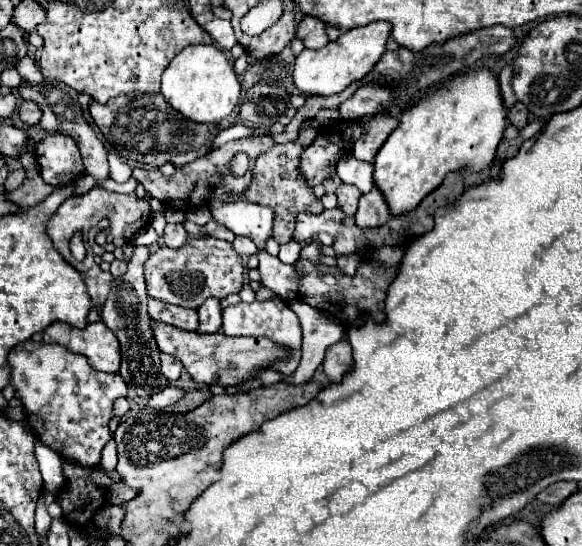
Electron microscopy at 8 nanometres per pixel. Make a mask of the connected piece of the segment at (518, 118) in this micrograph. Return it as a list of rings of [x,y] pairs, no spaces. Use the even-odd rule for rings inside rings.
[[[518,102],[518,104],[510,110],[508,118],[510,118],[510,122],[512,122],[516,128],[524,128],[524,126],[528,124],[528,108],[522,106],[522,102]]]

